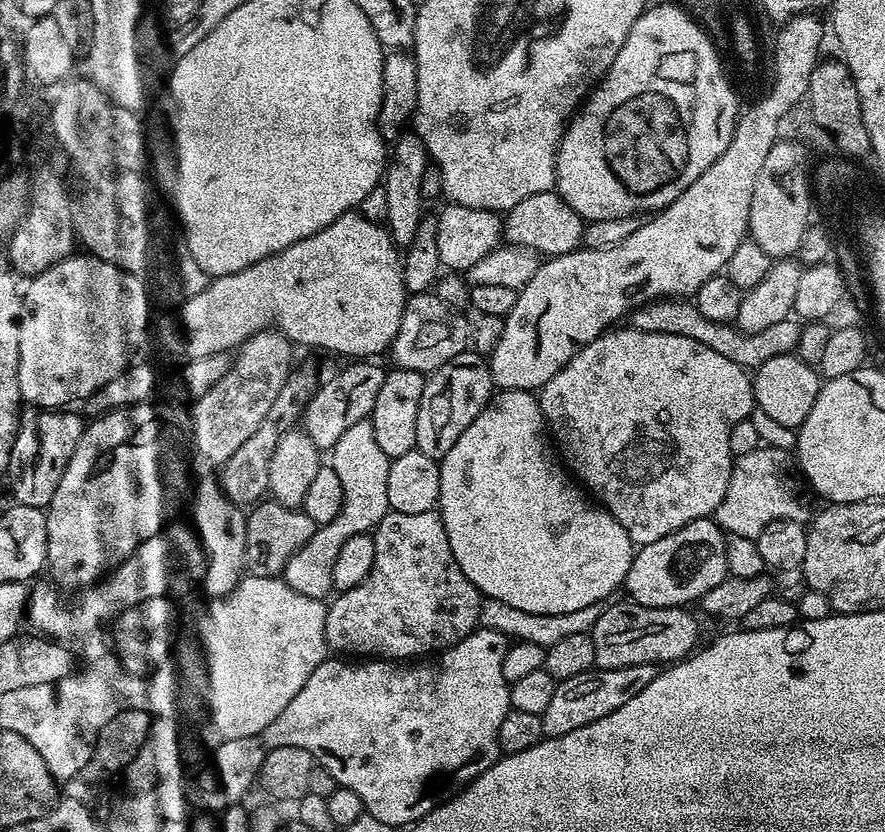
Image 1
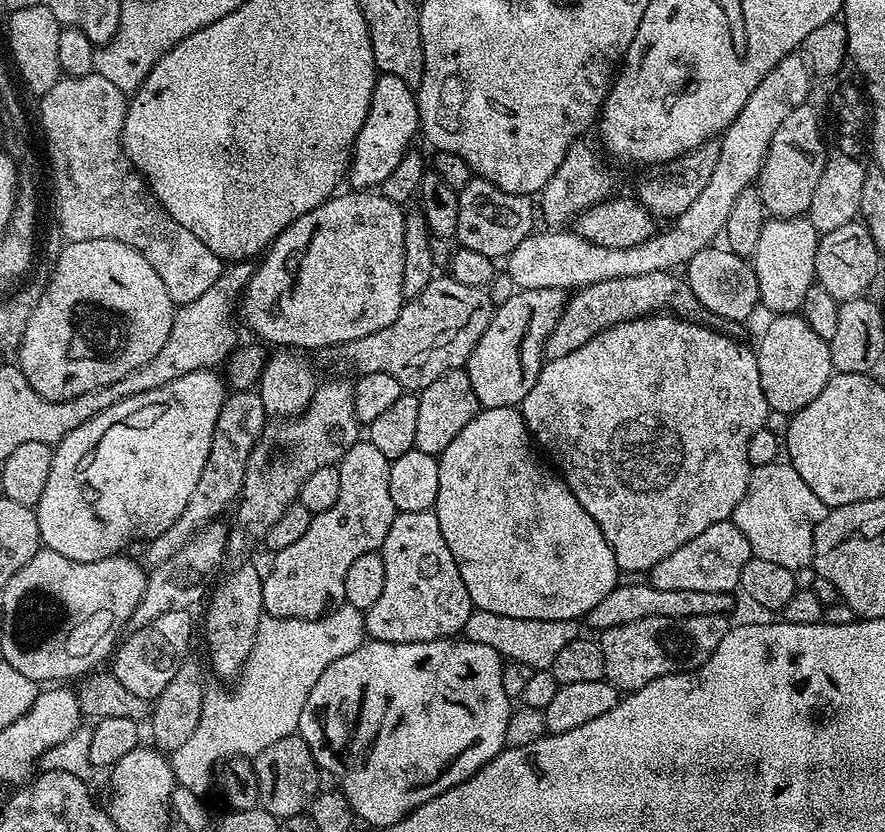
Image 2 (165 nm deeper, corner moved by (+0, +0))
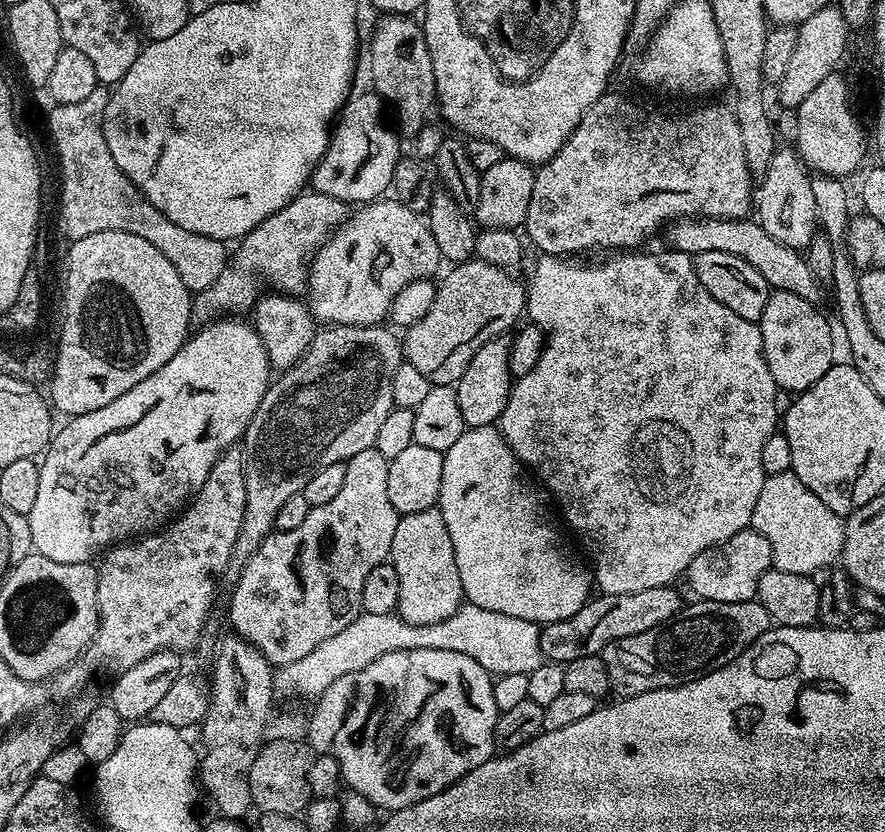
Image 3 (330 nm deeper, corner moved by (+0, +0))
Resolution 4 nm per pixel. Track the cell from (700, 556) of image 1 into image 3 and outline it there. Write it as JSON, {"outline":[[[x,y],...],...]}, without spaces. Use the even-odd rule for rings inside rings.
{"outline":[[[751,526],[743,528],[734,538],[726,538],[726,542],[716,544],[713,548],[702,550],[694,562],[690,562],[686,573],[686,581],[702,600],[714,602],[746,602],[756,599],[758,578],[773,567],[770,554],[770,542],[762,538]]]}

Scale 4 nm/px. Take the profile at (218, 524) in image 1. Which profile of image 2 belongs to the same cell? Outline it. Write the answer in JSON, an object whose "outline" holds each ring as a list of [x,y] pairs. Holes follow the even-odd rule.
{"outline":[[[248,564],[234,569],[216,589],[211,589],[212,601],[209,602],[208,613],[204,616],[204,640],[208,643],[212,668],[218,675],[236,678],[244,669],[260,625],[260,618],[265,615],[263,589],[262,572]]]}

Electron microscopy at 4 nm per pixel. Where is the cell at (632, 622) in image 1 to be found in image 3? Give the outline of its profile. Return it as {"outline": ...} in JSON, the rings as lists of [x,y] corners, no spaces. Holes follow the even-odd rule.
{"outline":[[[697,599],[695,603],[696,604],[690,605],[689,608],[688,605],[681,607],[680,612],[674,614],[674,618],[662,622],[662,626],[654,626],[654,630],[642,630],[642,634],[630,634],[630,638],[618,638],[604,647],[602,655],[606,662],[606,674],[610,674],[613,693],[619,694],[621,697],[637,696],[638,694],[646,694],[650,690],[662,690],[663,688],[682,686],[686,682],[694,682],[698,678],[702,678],[706,674],[710,674],[714,670],[726,666],[730,662],[734,662],[734,658],[741,656],[763,632],[773,627],[770,614],[766,614],[766,606],[762,606],[757,599],[747,600],[746,602],[714,602],[713,600]]]}

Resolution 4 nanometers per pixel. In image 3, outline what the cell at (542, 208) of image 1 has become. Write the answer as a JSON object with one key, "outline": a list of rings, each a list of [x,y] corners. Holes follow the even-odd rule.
{"outline":[[[685,216],[667,225],[667,232],[672,239],[671,251],[687,252],[693,258],[710,250],[718,250],[722,254],[734,254],[742,258],[742,262],[750,262],[750,266],[754,266],[754,270],[758,270],[758,274],[766,278],[769,289],[798,294],[798,298],[806,298],[814,305],[821,303],[822,280],[812,273],[807,259],[797,249],[782,246],[782,242],[770,238],[770,234],[766,234],[766,230],[762,230],[762,226],[755,219],[719,220]]]}

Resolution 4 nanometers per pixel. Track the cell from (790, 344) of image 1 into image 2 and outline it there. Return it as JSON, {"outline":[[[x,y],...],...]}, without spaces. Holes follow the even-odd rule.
{"outline":[[[671,272],[638,274],[634,278],[614,278],[606,282],[594,282],[590,286],[573,291],[565,299],[564,309],[544,343],[545,361],[554,358],[566,358],[578,346],[586,346],[604,328],[618,326],[623,320],[634,320],[637,316],[654,316],[668,313],[682,316],[697,322],[705,319],[704,307],[694,298],[687,279],[683,275]]]}

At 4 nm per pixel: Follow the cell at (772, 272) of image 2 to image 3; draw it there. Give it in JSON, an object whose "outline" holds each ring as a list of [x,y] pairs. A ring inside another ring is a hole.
{"outline":[[[777,147],[770,158],[770,166],[762,173],[761,182],[754,192],[754,216],[782,246],[797,250],[807,249],[808,244],[818,235],[818,221],[814,206],[814,190],[809,169],[804,167],[804,161],[796,155],[795,147]]]}

